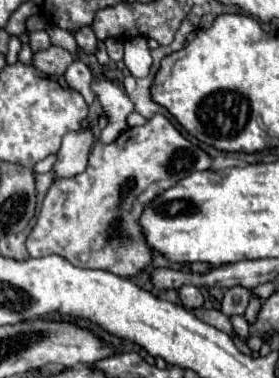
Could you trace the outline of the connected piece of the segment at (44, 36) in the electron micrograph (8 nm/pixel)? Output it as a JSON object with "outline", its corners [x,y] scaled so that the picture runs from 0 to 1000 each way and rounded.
{"outline":[[[111,85],[104,90],[104,116],[111,116],[111,132],[118,138],[140,138],[140,132],[161,132],[183,122],[183,106],[176,106],[176,90],[168,85]]]}

